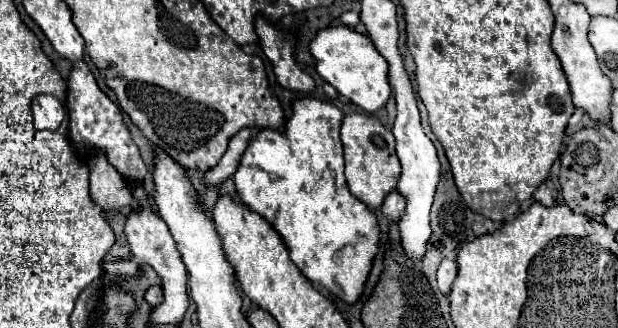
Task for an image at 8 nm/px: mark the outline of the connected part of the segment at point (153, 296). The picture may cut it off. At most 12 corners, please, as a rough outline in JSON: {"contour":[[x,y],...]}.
{"contour":[[149,286],[145,300],[151,306],[163,302],[163,288]]}

